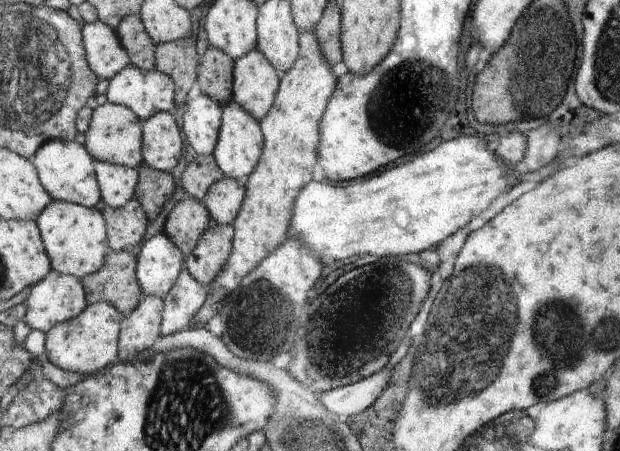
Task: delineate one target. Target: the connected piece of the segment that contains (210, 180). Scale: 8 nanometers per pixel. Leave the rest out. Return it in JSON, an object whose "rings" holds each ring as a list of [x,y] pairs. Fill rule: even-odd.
{"rings":[[[191,155],[189,163],[182,172],[182,187],[187,196],[202,202],[208,188],[223,178],[213,155]]]}

